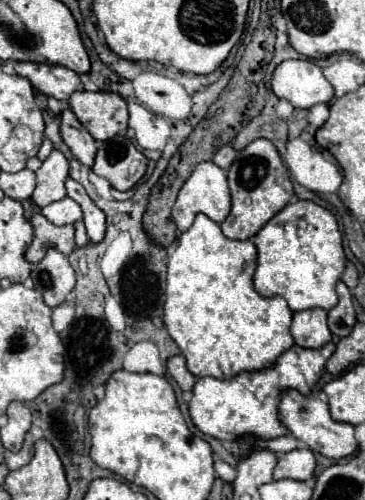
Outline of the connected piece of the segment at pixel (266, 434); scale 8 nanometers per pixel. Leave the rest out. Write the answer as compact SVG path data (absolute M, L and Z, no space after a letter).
M328 342L320 350L304 350L300 346L292 346L284 354L280 354L274 366L256 370L256 372L240 372L230 380L220 378L200 378L194 386L194 396L190 400L190 416L194 414L196 428L218 440L272 440L286 436L288 430L280 426L276 418L276 402L280 402L280 390L296 388L302 394L308 394L312 386L322 376L322 370L328 358L334 352L334 344Z

